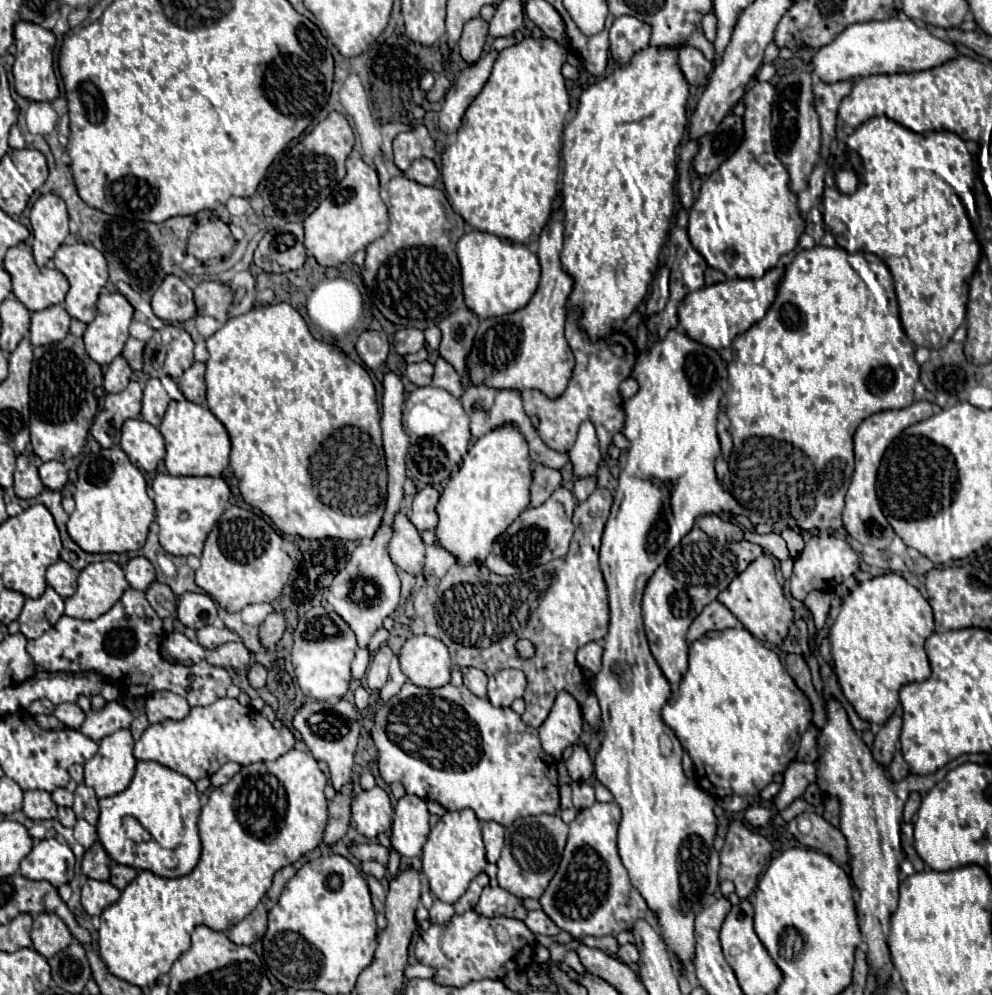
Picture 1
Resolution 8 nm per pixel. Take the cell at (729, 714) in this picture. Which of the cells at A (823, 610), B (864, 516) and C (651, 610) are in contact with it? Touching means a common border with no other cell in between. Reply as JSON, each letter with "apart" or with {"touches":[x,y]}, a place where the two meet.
{"A":"apart","B":"apart","C":{"touches":[688,665]}}

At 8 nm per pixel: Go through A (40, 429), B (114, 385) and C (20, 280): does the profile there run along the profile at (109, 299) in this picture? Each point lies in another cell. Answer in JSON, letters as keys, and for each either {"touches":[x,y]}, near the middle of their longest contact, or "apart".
{"A":{"touches":[88,354]},"B":{"touches":[112,360]},"C":"apart"}

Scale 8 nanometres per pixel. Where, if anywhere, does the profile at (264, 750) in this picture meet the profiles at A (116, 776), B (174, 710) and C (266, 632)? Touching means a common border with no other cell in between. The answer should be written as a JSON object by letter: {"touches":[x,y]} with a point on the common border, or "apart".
{"A":{"touches":[132,751]},"B":{"touches":[172,718]},"C":"apart"}

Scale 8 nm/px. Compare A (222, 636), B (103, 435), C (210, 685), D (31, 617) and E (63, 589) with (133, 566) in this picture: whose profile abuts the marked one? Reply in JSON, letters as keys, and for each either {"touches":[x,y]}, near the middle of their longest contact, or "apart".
{"A":"apart","B":"apart","C":{"touches":[137,589]},"D":"apart","E":"apart"}

